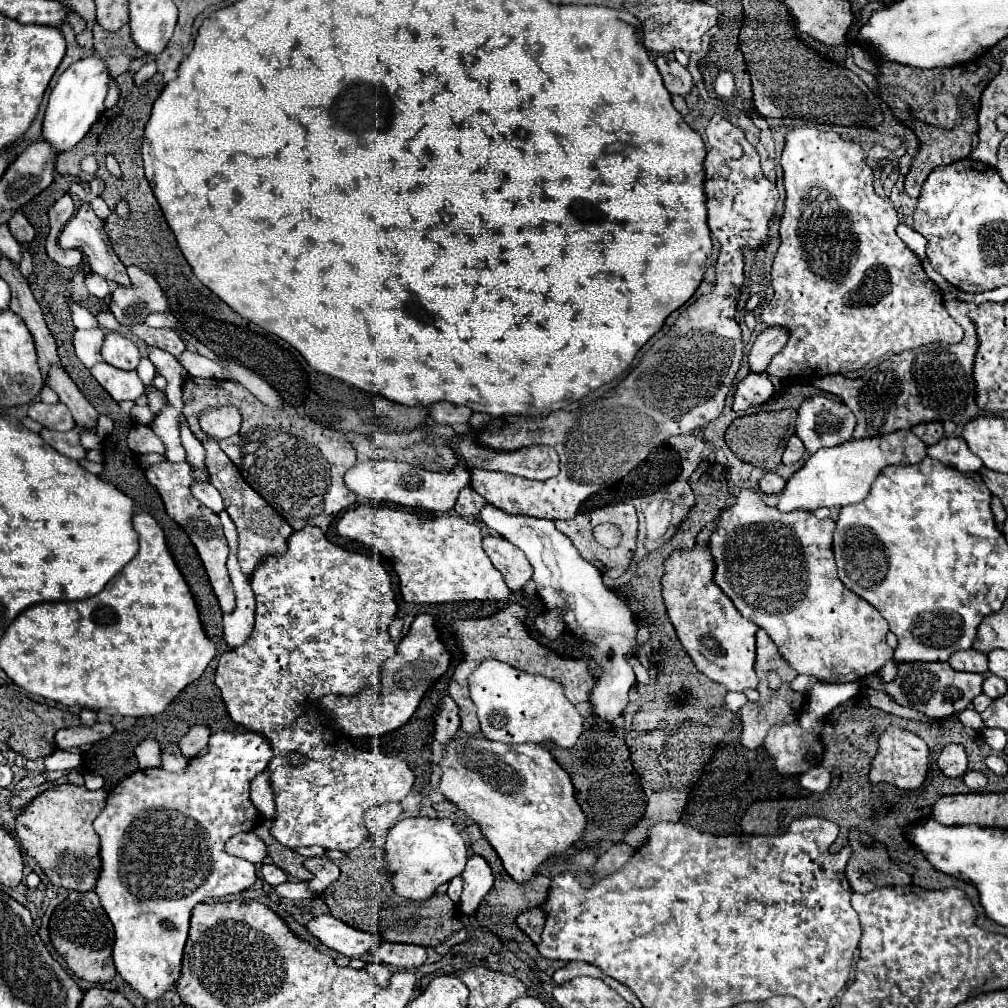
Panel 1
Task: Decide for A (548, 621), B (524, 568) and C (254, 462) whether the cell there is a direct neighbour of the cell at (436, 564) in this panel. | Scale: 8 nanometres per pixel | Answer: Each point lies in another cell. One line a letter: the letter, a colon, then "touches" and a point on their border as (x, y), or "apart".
A: apart
B: touches (494, 565)
C: touches (351, 506)

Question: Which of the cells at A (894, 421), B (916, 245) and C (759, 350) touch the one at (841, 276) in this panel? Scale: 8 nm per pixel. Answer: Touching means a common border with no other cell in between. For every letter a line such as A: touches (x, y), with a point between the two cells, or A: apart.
A: touches (927, 343)
B: touches (906, 244)
C: touches (784, 345)

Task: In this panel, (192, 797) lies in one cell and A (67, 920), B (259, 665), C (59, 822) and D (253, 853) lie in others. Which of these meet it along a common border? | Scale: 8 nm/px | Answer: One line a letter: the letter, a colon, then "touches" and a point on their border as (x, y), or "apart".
A: touches (112, 928)
B: touches (268, 742)
C: touches (99, 840)
D: touches (237, 856)

